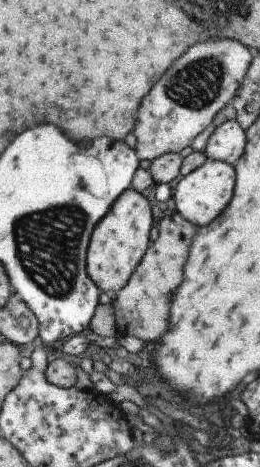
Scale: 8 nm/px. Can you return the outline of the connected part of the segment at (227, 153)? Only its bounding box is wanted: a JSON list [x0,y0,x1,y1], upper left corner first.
[204,121,244,164]

